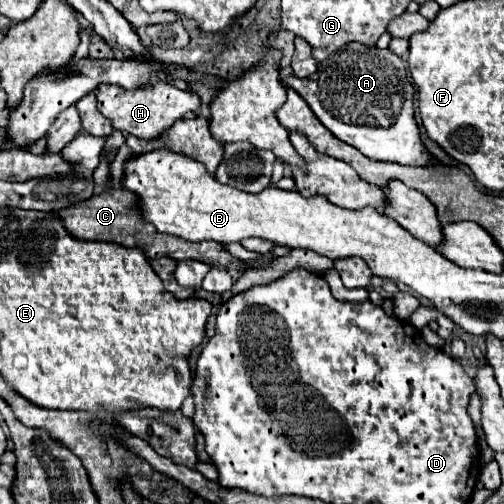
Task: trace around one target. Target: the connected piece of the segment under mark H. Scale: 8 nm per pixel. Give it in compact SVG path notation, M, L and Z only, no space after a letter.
M154 82L152 88L140 88L140 90L124 90L120 86L112 86L112 84L102 84L98 88L98 110L112 120L114 128L126 134L134 134L142 140L158 140L158 136L162 136L162 132L166 132L166 128L172 128L178 120L182 120L186 114L194 112L200 108L200 96L190 92L190 90L182 90L176 88L174 84L160 84Z

